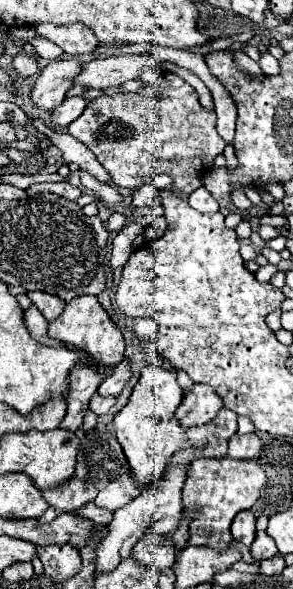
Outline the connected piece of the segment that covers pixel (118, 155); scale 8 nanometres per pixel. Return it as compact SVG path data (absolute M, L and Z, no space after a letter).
M165 73L155 83L145 85L137 93L103 95L89 101L83 115L69 125L69 135L79 139L93 151L93 155L105 167L117 187L137 189L153 181L157 173L167 173L171 177L203 175L213 165L213 159L225 149L225 141L215 131L215 121L215 113L207 111L199 103L199 95L189 83L185 83L175 73Z

